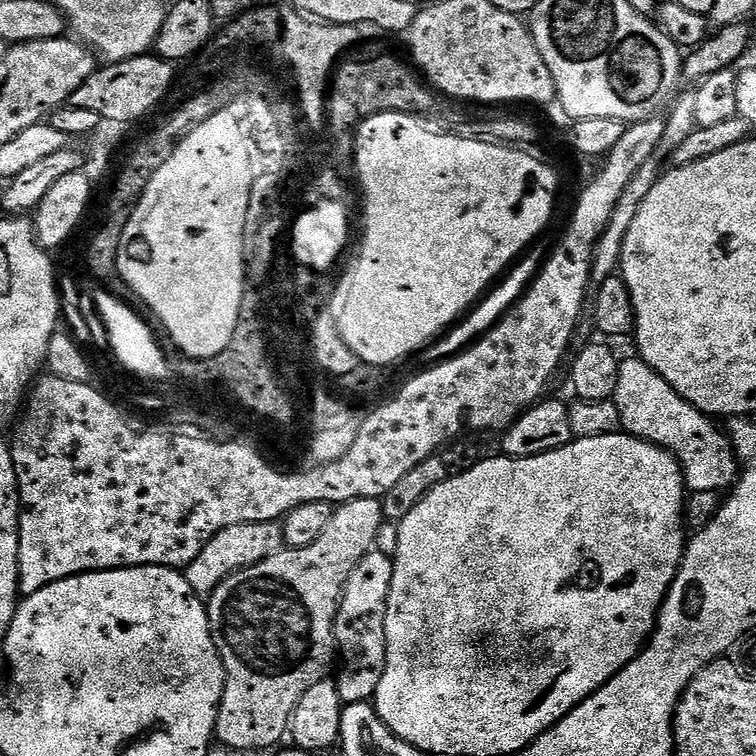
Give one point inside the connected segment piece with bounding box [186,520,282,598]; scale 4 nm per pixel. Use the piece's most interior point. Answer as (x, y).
(237, 547)

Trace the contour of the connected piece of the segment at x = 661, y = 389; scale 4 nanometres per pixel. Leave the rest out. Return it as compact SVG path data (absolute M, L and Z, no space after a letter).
M639 355L621 359L618 370L618 386L612 395L613 402L618 406L620 428L629 436L638 436L649 440L660 448L667 449L680 462L684 471L684 482L689 493L714 492L720 488L731 489L738 479L736 464L738 457L732 450L732 441L727 431L720 428L713 417L699 412L662 374L658 374Z

